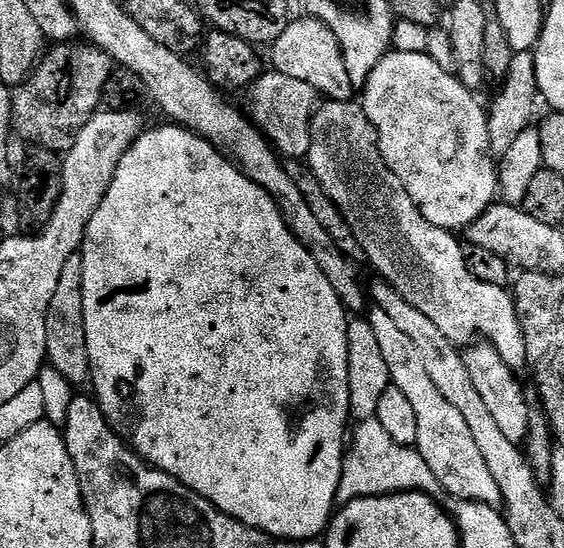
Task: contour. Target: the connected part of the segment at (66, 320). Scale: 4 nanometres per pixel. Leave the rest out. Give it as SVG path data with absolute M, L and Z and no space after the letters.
M80 254L73 255L59 273L59 286L46 317L47 321L47 363L72 385L88 384L91 379L87 333L83 317L83 261Z

